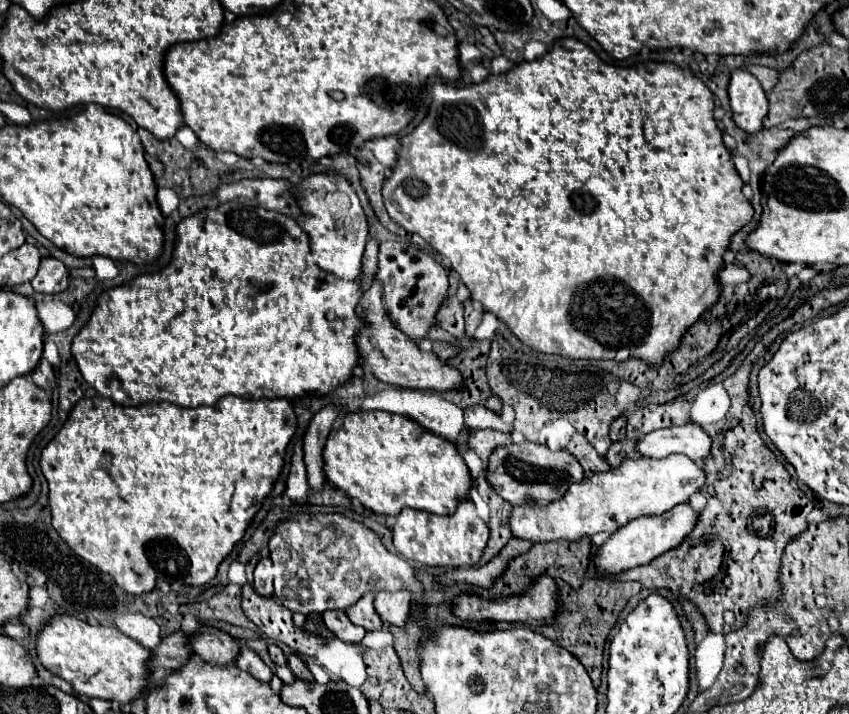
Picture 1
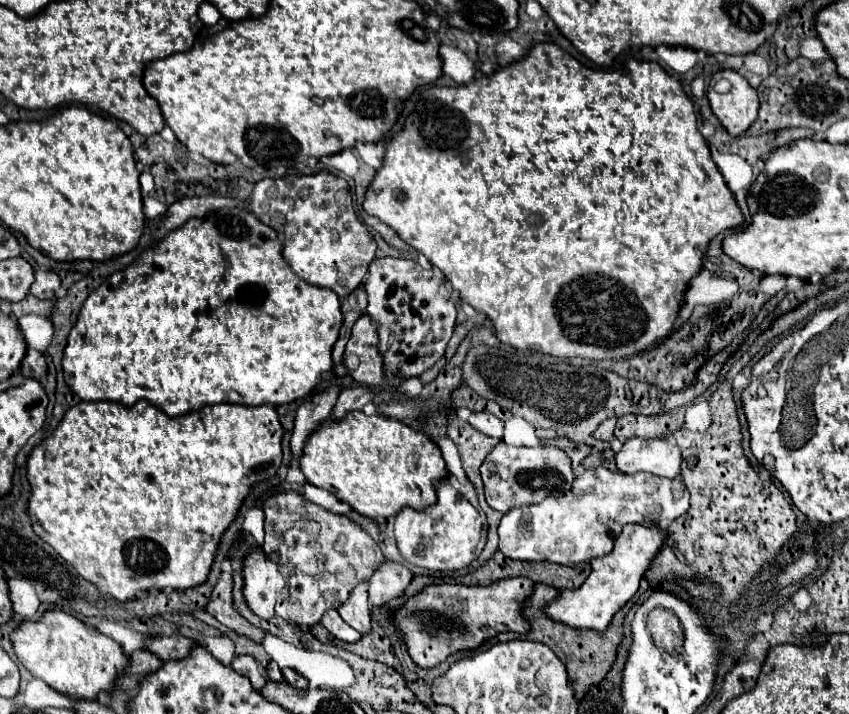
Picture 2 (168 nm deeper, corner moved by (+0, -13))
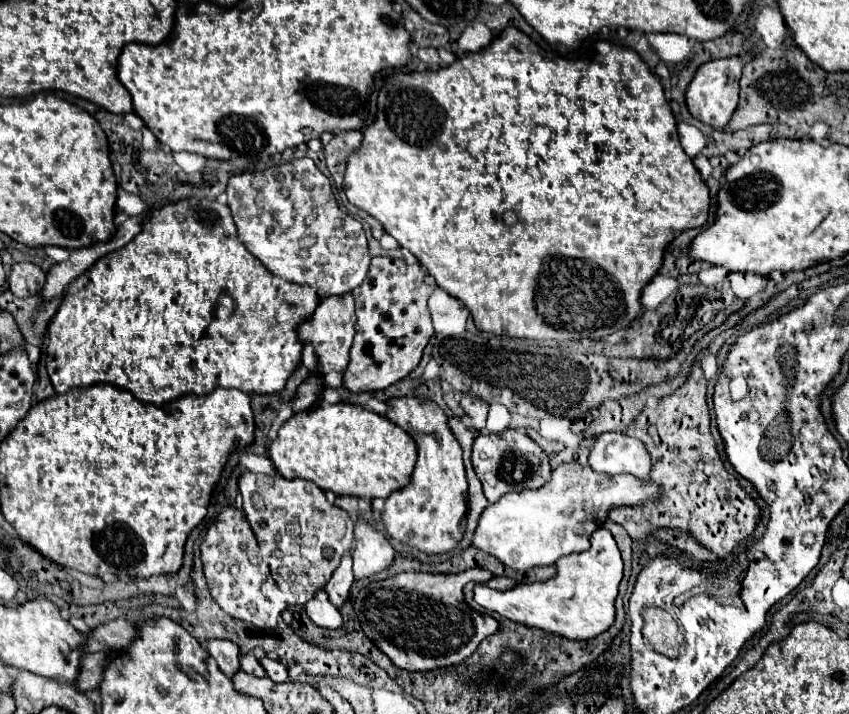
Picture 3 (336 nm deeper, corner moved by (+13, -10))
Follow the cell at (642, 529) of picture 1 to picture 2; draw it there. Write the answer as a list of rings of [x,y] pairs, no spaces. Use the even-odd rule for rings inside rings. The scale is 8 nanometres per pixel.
[[[624,525],[622,533],[614,541],[614,549],[598,559],[590,561],[590,575],[578,589],[560,589],[558,597],[544,605],[544,613],[562,625],[572,629],[594,629],[606,631],[614,613],[638,591],[638,583],[656,555],[656,547],[664,541],[664,533],[654,525]]]

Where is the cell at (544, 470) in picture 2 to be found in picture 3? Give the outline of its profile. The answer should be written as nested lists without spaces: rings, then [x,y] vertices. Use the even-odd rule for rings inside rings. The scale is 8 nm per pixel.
[[[507,430],[503,434],[477,434],[475,442],[473,442],[473,468],[477,478],[483,484],[483,494],[489,502],[501,500],[507,492],[523,492],[527,488],[539,488],[543,484],[547,484],[547,478],[551,478],[551,464],[549,464],[549,456],[547,452],[535,444],[527,434],[517,432],[517,430]]]

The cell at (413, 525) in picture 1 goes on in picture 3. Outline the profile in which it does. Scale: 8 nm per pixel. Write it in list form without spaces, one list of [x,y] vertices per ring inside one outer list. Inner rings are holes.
[[[405,396],[389,400],[389,406],[393,410],[387,418],[401,426],[417,442],[419,456],[411,484],[393,492],[385,500],[385,530],[389,536],[425,554],[451,552],[463,538],[461,522],[467,514],[467,500],[463,496],[463,492],[467,492],[467,480],[461,460],[461,446],[451,434],[443,410],[435,402],[423,396]]]

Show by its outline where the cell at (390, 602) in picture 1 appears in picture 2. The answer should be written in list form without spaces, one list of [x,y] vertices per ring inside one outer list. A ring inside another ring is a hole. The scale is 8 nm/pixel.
[[[384,559],[382,565],[370,577],[370,605],[384,605],[394,597],[400,597],[408,583],[412,581],[412,571],[396,561]]]

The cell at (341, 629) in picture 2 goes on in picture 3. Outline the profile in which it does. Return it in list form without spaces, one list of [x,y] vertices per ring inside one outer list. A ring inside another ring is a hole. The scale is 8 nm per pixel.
[[[319,590],[315,594],[313,600],[307,602],[305,606],[309,618],[317,624],[317,626],[323,626],[323,628],[331,628],[331,630],[339,630],[343,626],[343,618],[339,614],[339,610],[329,602],[327,594],[323,590]]]

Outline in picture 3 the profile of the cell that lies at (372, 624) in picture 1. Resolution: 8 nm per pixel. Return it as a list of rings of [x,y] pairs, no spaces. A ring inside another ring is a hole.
[[[345,554],[337,570],[333,572],[331,580],[325,584],[325,592],[335,608],[341,608],[349,598],[349,590],[353,584],[353,570],[351,570],[351,554]]]

